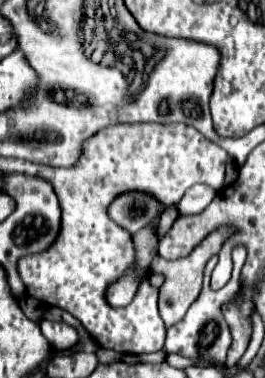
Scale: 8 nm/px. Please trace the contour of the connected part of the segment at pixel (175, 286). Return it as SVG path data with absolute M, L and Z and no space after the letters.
M228 225L226 227L218 227L188 257L182 257L182 259L176 259L176 261L166 261L166 259L162 259L158 255L154 257L154 261L150 265L150 273L162 273L164 275L164 283L160 285L160 291L158 291L158 309L160 309L160 317L164 319L166 327L178 323L186 315L190 305L200 295L200 289L202 289L202 269L204 269L206 261L212 255L216 255L222 249L222 245L226 243L226 239L230 239L234 233L236 233L234 227L228 227Z

